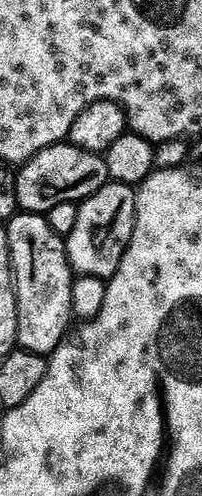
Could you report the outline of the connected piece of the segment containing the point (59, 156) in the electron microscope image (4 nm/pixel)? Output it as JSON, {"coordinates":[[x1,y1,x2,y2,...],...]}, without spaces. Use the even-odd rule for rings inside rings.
{"coordinates":[[58,144,39,152,16,171,17,205,31,214,49,215,59,204,87,201,111,181,107,164,100,154,92,154,72,144]]}

